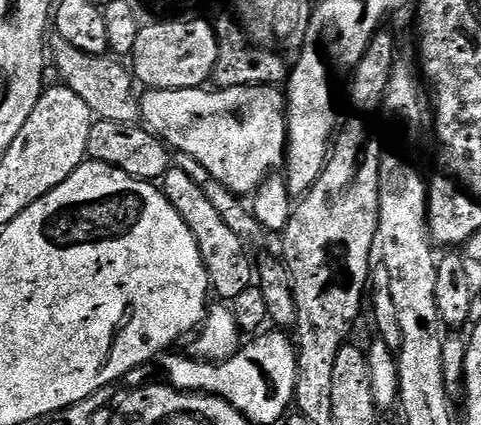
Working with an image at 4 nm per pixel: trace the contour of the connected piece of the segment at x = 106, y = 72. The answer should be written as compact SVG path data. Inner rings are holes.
M57 33L49 36L48 45L52 52L52 63L61 73L62 83L70 87L97 118L117 123L135 123L141 118L141 102L137 92L134 93L136 85L129 68L120 64L123 62L106 55L86 54L69 45Z

